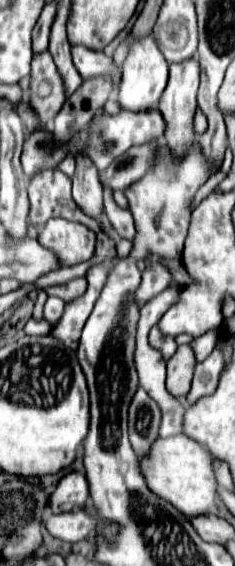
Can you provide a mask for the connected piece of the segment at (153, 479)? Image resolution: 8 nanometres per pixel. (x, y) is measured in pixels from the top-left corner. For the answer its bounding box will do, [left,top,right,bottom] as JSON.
[140,434,218,516]

